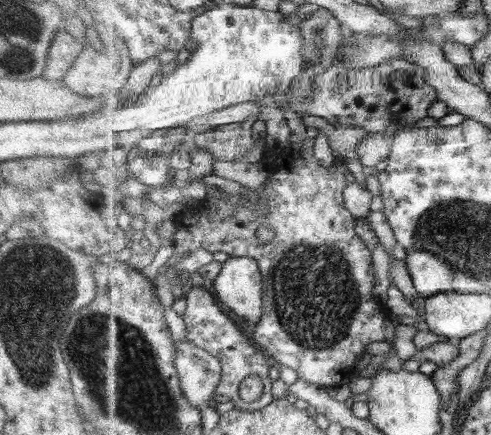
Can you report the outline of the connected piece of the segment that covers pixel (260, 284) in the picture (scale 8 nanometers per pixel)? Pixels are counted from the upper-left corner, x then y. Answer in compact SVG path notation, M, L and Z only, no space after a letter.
M231 256L224 264L221 275L214 281L218 297L241 317L245 317L249 325L257 325L264 314L264 273L258 259L253 256Z

